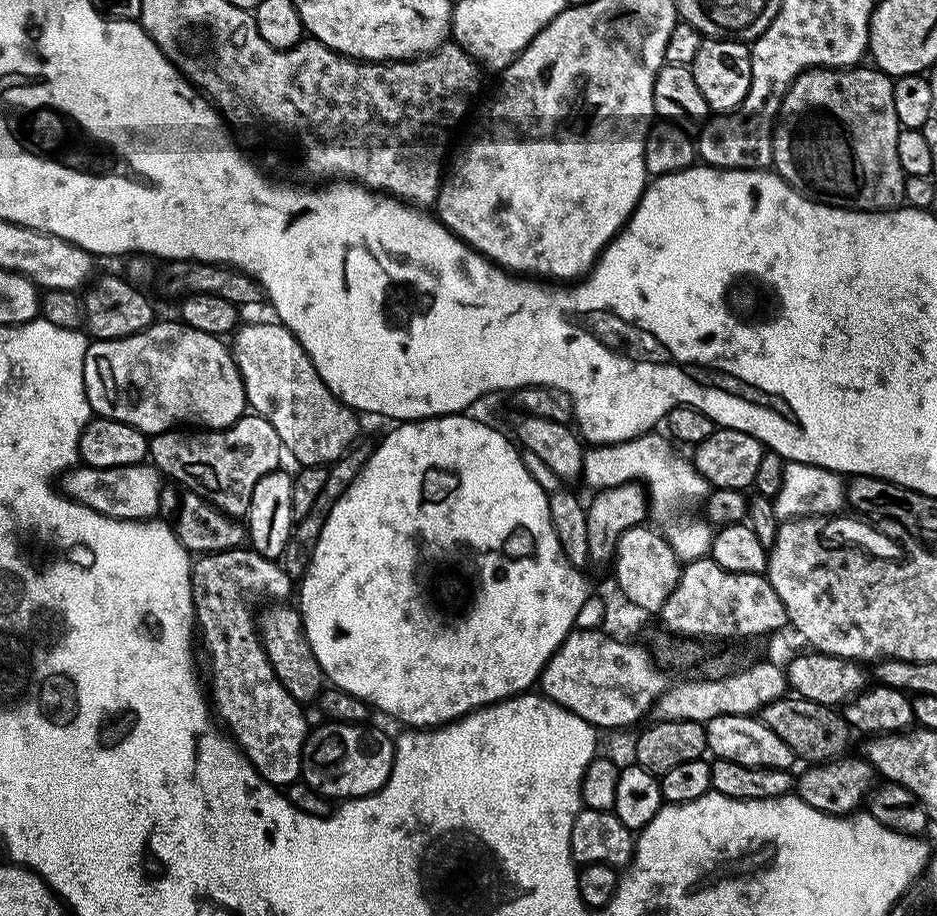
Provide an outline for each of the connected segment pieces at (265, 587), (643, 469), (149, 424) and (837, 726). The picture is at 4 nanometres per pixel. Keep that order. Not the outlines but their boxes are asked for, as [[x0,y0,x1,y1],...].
[[192,546,310,786],[583,431,714,562],[84,319,246,434],[758,698,849,765]]

